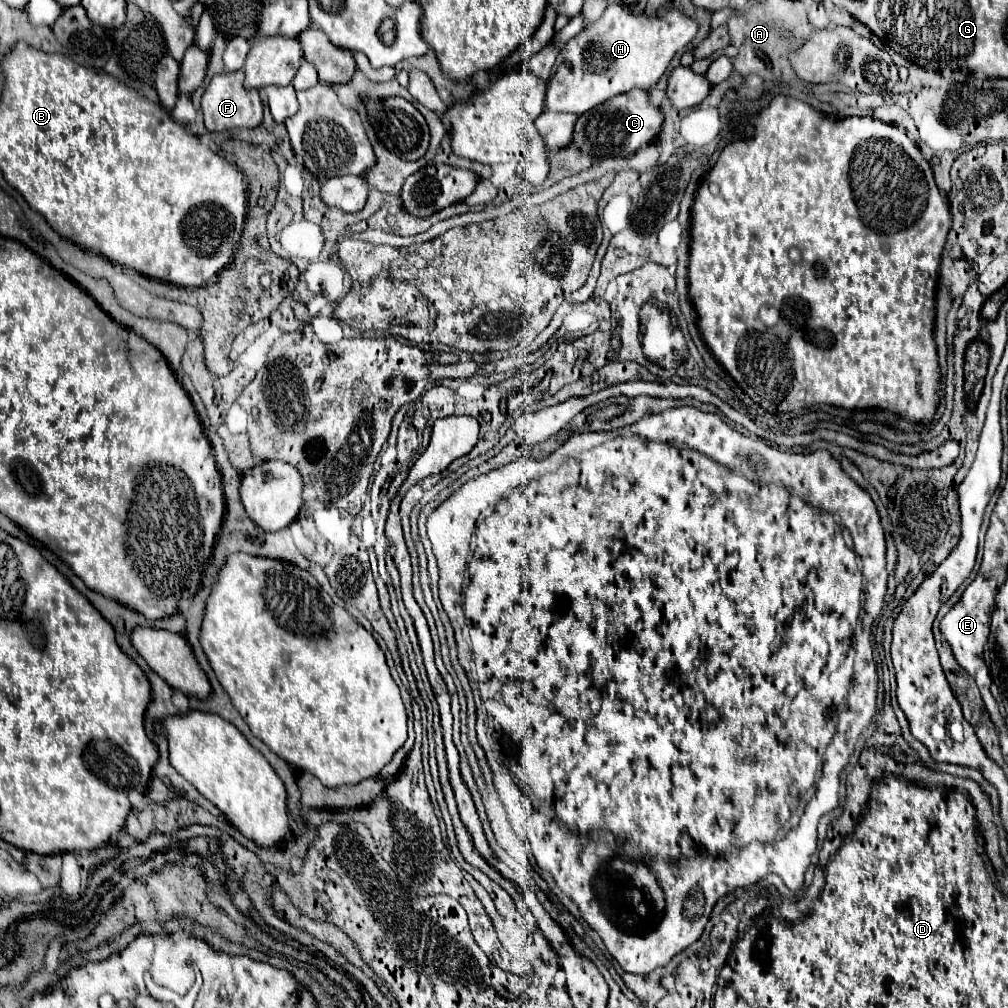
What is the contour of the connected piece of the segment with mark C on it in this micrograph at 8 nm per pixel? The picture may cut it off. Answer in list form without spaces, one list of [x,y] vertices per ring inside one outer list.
[[[633,89],[593,107],[589,113],[583,113],[575,123],[573,143],[577,145],[577,149],[581,149],[581,153],[597,161],[605,161],[607,157],[617,157],[619,153],[633,155],[643,145],[647,145],[657,137],[661,123],[663,123],[663,115],[657,107],[649,105],[649,93],[641,89]]]

